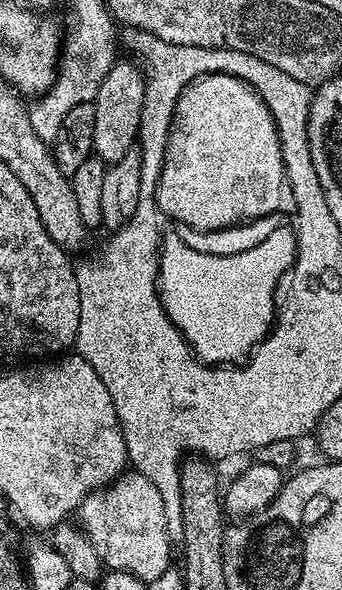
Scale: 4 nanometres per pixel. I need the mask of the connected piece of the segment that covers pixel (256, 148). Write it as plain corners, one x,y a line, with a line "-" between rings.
225,73
198,76
196,81
185,87
177,104
173,107
173,122
167,131
167,136
164,138
163,156
160,160
163,163
163,171
159,175
159,183
157,184
157,205
170,222
185,223
195,229
212,230
231,228
232,225
242,225
245,222
255,221
263,216
271,215
272,212
293,213
295,210
295,195
291,195
291,183
285,178
277,124
273,122
273,116
269,114
269,108
263,104
260,97
248,85
244,85
239,79
229,77

